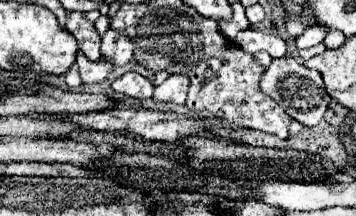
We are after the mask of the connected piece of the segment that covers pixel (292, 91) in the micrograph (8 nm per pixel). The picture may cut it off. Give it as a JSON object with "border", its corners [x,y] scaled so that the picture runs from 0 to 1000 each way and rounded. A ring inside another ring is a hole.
{"border":[[[795,259],[795,269],[772,269],[761,287],[761,306],[744,324],[739,361],[733,361],[733,417],[767,454],[784,491],[795,491],[795,509],[840,556],[851,583],[885,583],[907,556],[913,509],[930,481],[930,444],[913,426],[907,398],[907,361],[896,333],[857,315],[846,287],[834,287],[817,259]]]}

